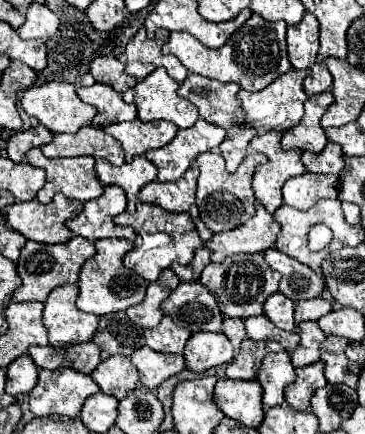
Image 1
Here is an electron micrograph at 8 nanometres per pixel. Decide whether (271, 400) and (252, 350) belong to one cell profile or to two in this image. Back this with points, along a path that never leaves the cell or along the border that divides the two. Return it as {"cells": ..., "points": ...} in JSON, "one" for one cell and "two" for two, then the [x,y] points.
{"cells":"two","points":[[257,379],[258,371],[260,371],[260,367],[262,366],[262,363],[264,362],[266,355],[286,351]]}

